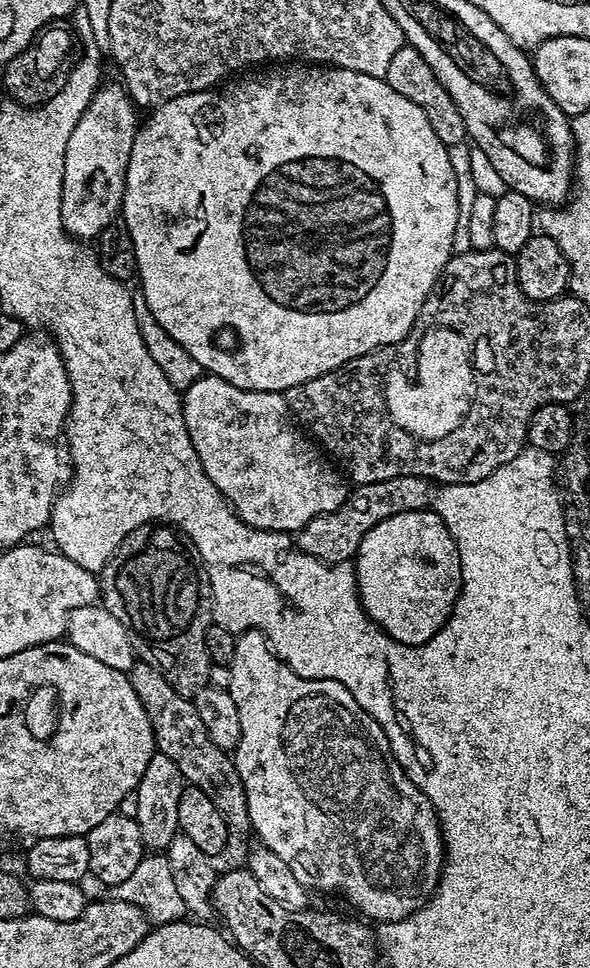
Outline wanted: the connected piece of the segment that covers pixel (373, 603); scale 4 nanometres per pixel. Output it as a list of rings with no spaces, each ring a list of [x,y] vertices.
[[[436,510],[402,512],[392,519],[373,523],[360,543],[358,556],[361,559],[358,585],[362,604],[375,623],[377,620],[388,625],[396,636],[404,636],[414,628],[411,615],[395,616],[396,610],[401,609],[404,591],[444,592],[444,584],[452,584],[458,578],[456,543]]]

